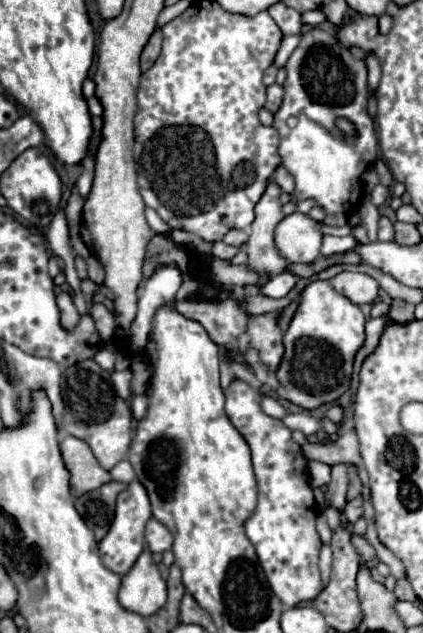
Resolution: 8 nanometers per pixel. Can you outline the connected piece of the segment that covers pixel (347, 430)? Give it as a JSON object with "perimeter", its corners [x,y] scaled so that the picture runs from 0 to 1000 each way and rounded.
{"perimeter":[[[837,635],[827,638],[827,648],[818,651],[813,664],[809,664],[809,673],[804,673],[804,695],[794,698],[775,698],[775,701],[733,701],[723,698],[714,705],[714,714],[728,727],[752,727],[752,730],[766,730],[775,736],[785,733],[837,733],[846,736],[851,742],[851,752],[861,755],[865,752],[865,793],[875,793],[875,774],[870,774],[870,746],[861,742],[861,733],[856,733],[856,720],[851,720],[851,701],[846,701],[846,689],[842,689],[842,676],[837,676],[837,654],[832,654],[832,641]]]}

